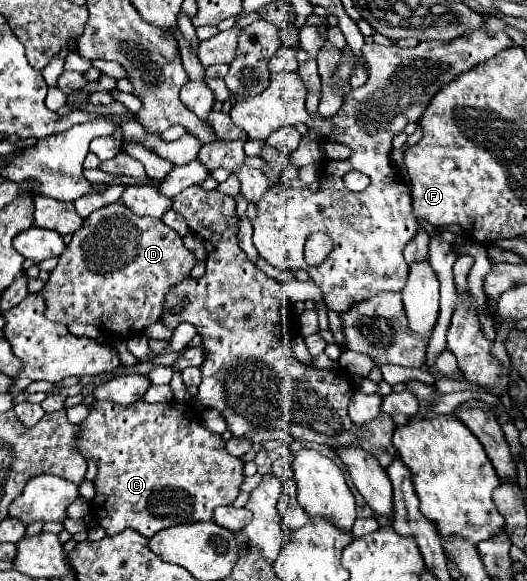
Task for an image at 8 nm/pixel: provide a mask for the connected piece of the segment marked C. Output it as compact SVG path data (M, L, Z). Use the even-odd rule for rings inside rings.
M177 400L165 404L135 402L129 406L93 402L91 408L93 412L79 424L83 436L79 440L79 450L85 458L93 458L97 462L91 512L109 536L119 534L125 528L133 528L145 538L151 538L159 530L177 524L213 520L213 510L217 506L229 506L237 498L245 478L243 462L225 450L225 442L219 434L201 424L201 418L191 404Z

